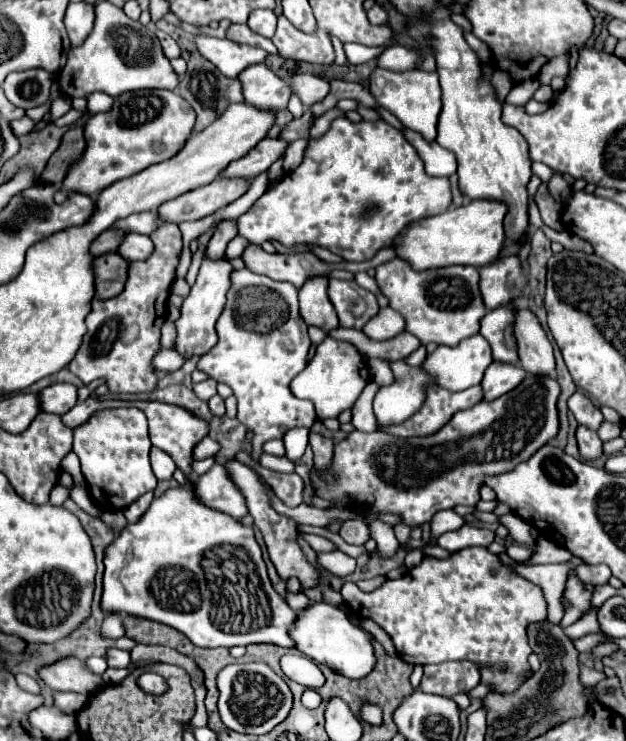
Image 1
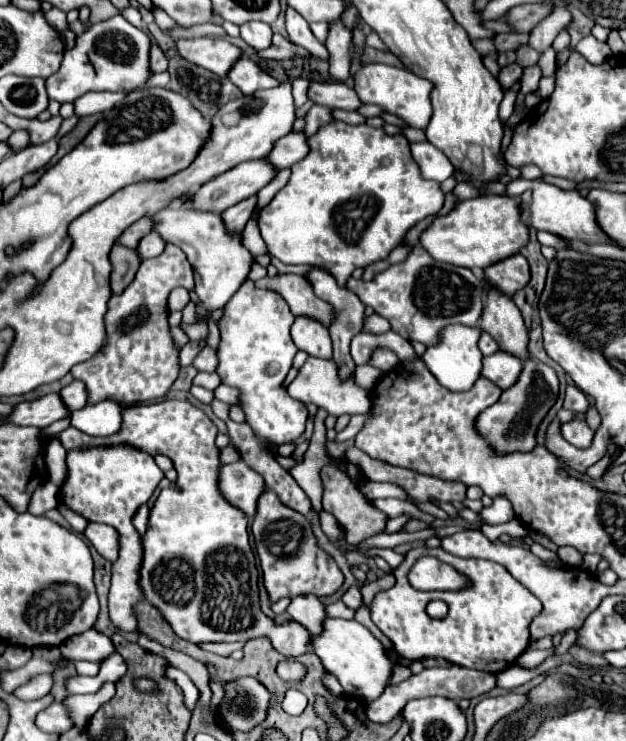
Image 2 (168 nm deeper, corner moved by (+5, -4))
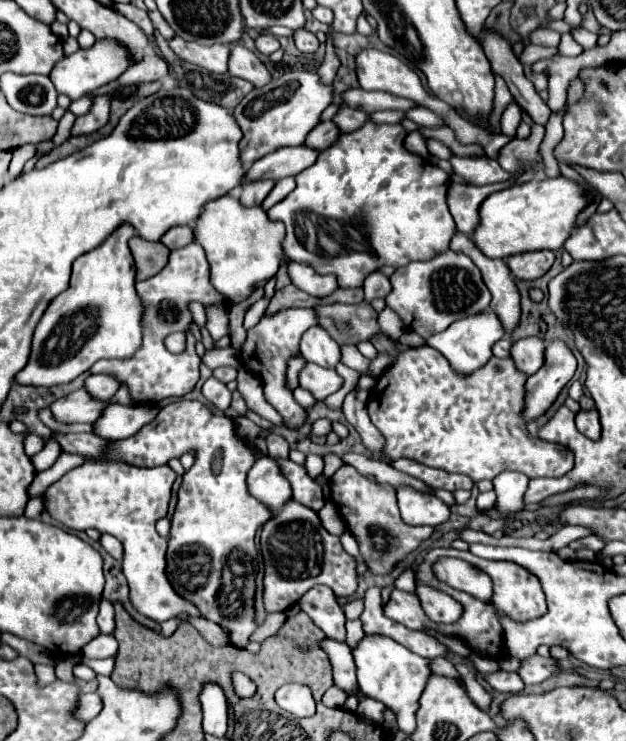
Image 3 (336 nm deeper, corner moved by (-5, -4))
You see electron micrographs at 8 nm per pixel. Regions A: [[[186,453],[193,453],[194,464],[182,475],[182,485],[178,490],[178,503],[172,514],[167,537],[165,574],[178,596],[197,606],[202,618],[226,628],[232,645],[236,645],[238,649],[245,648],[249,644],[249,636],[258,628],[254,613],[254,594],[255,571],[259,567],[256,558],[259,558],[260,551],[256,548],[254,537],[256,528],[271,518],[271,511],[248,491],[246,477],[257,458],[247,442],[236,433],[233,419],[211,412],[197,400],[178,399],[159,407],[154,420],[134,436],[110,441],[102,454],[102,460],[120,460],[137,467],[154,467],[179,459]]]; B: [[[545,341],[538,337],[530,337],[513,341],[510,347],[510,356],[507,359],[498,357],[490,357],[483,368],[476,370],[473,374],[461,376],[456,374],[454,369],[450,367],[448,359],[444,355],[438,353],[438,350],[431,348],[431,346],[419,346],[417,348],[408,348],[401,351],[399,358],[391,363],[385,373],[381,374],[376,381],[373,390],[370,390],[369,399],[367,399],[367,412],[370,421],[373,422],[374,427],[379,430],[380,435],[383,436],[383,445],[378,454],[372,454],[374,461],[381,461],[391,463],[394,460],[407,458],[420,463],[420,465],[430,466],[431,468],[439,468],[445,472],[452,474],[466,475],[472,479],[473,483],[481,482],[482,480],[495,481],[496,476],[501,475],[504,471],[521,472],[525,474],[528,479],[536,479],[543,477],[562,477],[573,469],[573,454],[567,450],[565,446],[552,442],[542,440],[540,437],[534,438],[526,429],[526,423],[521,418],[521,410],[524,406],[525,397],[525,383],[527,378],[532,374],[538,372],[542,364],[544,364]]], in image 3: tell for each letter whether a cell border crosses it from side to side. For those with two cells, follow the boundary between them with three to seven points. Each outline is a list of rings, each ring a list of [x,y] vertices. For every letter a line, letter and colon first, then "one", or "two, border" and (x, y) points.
A: one
B: two, border (510, 357), (513, 365), (528, 376)

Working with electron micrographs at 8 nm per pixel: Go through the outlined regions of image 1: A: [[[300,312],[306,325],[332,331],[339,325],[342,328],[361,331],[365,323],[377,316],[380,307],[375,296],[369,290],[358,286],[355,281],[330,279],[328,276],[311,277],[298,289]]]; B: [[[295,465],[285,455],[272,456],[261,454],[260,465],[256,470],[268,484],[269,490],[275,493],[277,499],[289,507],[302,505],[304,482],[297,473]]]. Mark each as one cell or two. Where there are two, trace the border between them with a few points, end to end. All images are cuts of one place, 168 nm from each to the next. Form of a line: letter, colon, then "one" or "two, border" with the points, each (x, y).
A: two, border (329, 278), (327, 286), (328, 299), (334, 307), (340, 324)
B: two, border (259, 465), (275, 471), (293, 473)

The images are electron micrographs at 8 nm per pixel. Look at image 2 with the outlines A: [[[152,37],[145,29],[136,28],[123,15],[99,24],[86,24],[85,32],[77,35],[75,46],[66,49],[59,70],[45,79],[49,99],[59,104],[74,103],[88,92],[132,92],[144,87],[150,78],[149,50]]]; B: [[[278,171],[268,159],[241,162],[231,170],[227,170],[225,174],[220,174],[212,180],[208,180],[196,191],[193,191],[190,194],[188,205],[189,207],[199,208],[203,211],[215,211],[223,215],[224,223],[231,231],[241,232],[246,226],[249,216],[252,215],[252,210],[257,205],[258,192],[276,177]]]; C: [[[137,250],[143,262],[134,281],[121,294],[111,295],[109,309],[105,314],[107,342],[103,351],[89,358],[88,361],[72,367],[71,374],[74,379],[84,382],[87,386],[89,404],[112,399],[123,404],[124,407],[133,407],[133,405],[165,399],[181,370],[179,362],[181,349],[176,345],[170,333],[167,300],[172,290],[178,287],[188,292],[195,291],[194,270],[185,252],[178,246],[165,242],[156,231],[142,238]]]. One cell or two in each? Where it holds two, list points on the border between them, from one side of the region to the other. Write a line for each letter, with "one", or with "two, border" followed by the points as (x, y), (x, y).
A: one
B: two, border (256, 195), (253, 194), (241, 198), (230, 205), (222, 214)
C: two, border (167, 243), (161, 253), (143, 260)

